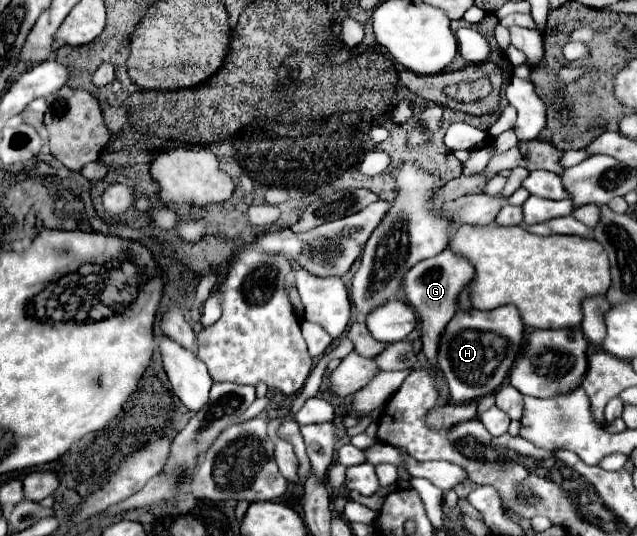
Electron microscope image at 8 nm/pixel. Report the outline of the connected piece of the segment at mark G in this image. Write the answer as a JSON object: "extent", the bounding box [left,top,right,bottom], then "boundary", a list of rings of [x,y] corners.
{"extent":[403,247,473,367],"boundary":[[[447,247],[445,251],[441,251],[435,257],[423,259],[419,261],[415,267],[411,267],[405,277],[403,277],[403,293],[405,299],[409,301],[409,305],[415,309],[419,321],[421,321],[421,341],[423,341],[423,353],[429,359],[431,367],[437,367],[435,363],[435,351],[437,351],[437,341],[439,341],[439,331],[443,331],[443,327],[451,321],[451,317],[455,315],[457,309],[457,299],[459,299],[459,291],[467,285],[467,281],[473,279],[473,267],[451,253],[451,249]]]}

